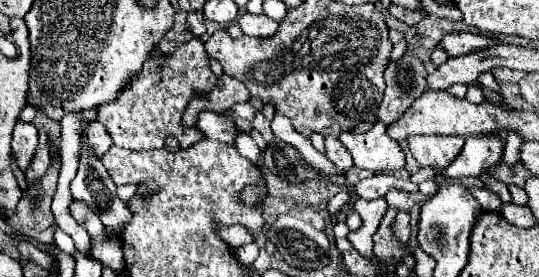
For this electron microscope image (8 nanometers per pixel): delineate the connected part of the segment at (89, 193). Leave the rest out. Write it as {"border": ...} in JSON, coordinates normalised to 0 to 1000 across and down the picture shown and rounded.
{"border":[[[156,437],[156,444],[152,444],[152,466],[148,466],[148,596],[145,596],[145,625],[141,625],[137,653],[134,653],[134,704],[137,704],[137,718],[148,718],[148,726],[156,726],[156,733],[167,733],[167,747],[182,769],[186,798],[189,798],[197,819],[204,819],[204,827],[212,834],[212,848],[223,848],[226,819],[234,819],[234,805],[241,798],[245,769],[241,769],[241,755],[234,747],[234,726],[223,726],[223,718],[215,711],[215,668],[212,668],[212,653],[204,646],[204,632],[200,632],[200,617],[193,610],[189,581],[186,581],[186,574],[178,567],[178,552],[171,545],[171,523],[160,516],[156,495],[160,495],[163,451],[167,451],[167,437]]]}

